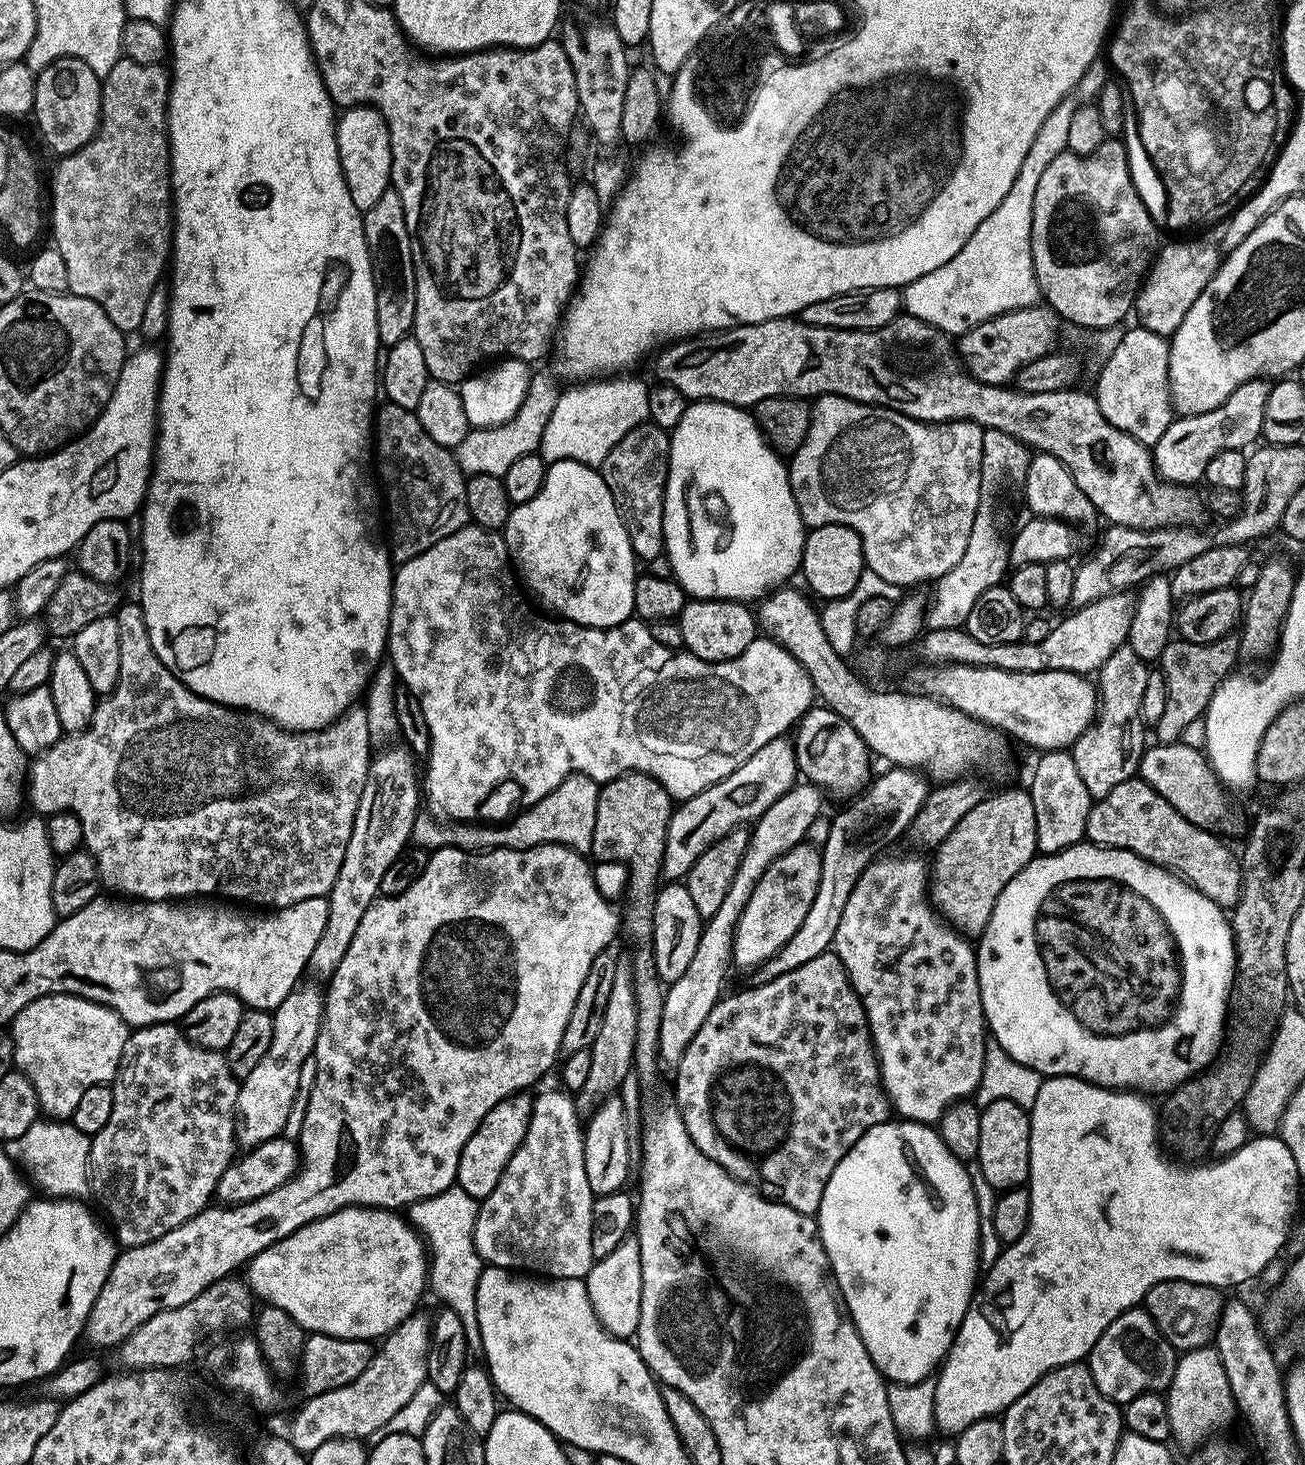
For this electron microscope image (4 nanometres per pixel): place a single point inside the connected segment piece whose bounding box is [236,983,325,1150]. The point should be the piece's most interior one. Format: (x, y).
(267, 1095)

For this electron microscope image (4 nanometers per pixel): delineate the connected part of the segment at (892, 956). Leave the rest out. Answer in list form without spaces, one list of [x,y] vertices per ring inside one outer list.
[[[881,855],[872,861],[860,875],[850,898],[846,898],[846,910],[842,910],[842,922],[838,922],[838,934],[834,934],[831,951],[842,962],[848,980],[852,983],[856,996],[862,1002],[864,1013],[868,1019],[868,1035],[872,1037],[872,1050],[876,1061],[880,1063],[880,1082],[884,1085],[884,1094],[888,1097],[891,1111],[897,1117],[912,1120],[916,1124],[929,1126],[939,1125],[941,1118],[951,1104],[959,1104],[975,1097],[976,1088],[982,1080],[983,1060],[990,1043],[986,1031],[982,994],[978,982],[978,966],[976,965],[976,948],[969,937],[959,933],[939,912],[930,899],[930,864],[920,856],[888,856]]]

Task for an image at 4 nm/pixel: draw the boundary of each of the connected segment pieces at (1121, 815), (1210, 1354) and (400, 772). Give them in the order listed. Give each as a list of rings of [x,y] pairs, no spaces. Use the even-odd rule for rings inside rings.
[[[1133,778],[1122,782],[1122,786],[1114,786],[1106,798],[1095,801],[1084,835],[1093,844],[1130,850],[1152,864],[1171,869],[1225,910],[1235,908],[1240,900],[1242,864],[1237,853],[1235,856],[1216,832],[1208,832],[1182,818],[1145,780]]]
[[[1215,1347],[1199,1348],[1183,1353],[1176,1361],[1174,1378],[1166,1389],[1168,1413],[1170,1414],[1171,1439],[1177,1440],[1184,1448],[1196,1448],[1211,1432],[1224,1428],[1232,1419],[1237,1419],[1236,1403],[1230,1390],[1230,1382],[1226,1382],[1226,1370],[1222,1366],[1222,1358],[1218,1358]]]
[[[385,747],[373,755],[368,765],[366,786],[362,790],[362,798],[358,802],[358,810],[354,814],[354,826],[350,830],[350,842],[346,842],[346,854],[342,858],[342,870],[338,870],[338,878],[334,878],[334,886],[328,892],[328,917],[326,930],[322,930],[322,938],[318,938],[318,946],[314,946],[314,954],[310,954],[306,972],[317,981],[327,981],[338,970],[338,962],[346,958],[346,950],[350,942],[354,942],[354,934],[370,910],[372,903],[380,896],[382,874],[390,870],[390,866],[400,856],[404,855],[412,839],[412,827],[422,808],[422,780],[416,776],[416,764],[413,753],[407,747]]]

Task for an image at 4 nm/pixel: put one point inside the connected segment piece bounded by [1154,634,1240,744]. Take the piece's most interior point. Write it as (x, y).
(1193, 671)

